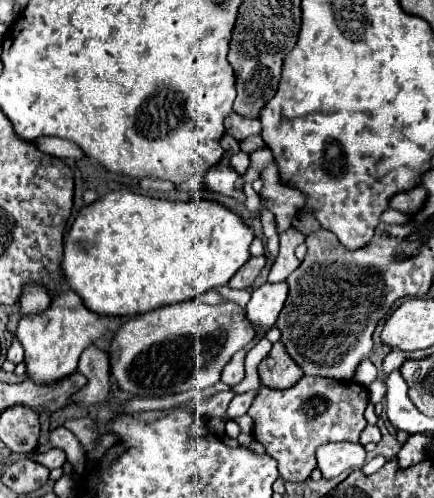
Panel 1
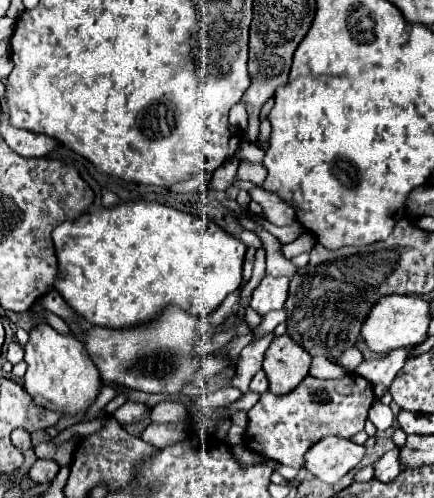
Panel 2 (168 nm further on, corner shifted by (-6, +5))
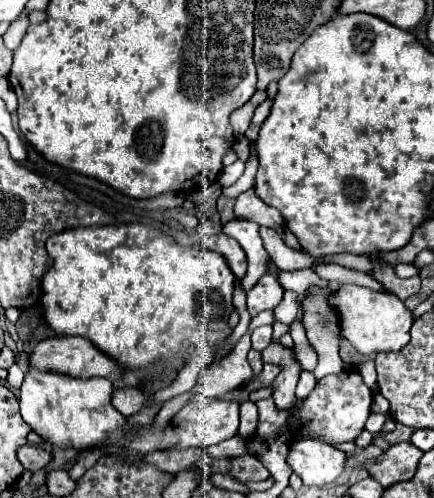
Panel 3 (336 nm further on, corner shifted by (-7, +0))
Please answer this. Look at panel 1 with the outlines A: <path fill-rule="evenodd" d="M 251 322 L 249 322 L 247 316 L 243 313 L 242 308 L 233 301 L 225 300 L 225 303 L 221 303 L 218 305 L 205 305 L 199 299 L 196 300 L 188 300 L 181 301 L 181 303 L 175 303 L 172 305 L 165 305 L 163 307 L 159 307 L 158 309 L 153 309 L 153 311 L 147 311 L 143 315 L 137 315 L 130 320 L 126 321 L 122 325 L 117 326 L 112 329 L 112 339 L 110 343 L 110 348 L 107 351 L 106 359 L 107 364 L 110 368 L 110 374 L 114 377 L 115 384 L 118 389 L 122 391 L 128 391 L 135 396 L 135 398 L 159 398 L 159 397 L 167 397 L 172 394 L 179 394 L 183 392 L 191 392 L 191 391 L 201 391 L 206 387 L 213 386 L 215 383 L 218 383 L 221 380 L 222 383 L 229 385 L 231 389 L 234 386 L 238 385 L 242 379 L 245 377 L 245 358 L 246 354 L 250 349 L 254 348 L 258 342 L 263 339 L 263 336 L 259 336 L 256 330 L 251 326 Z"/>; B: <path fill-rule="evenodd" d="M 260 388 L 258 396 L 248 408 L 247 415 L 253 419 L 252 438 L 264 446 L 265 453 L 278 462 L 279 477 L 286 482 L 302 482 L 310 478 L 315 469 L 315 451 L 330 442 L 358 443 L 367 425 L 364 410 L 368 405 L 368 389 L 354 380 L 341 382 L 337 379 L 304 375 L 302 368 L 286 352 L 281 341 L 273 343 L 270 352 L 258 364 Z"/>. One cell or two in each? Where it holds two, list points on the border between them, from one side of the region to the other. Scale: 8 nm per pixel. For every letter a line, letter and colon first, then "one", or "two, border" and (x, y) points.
A: two, border (256, 333), (223, 367), (220, 373), (221, 379)
B: two, border (304, 375), (288, 388), (274, 389), (268, 386), (261, 386)

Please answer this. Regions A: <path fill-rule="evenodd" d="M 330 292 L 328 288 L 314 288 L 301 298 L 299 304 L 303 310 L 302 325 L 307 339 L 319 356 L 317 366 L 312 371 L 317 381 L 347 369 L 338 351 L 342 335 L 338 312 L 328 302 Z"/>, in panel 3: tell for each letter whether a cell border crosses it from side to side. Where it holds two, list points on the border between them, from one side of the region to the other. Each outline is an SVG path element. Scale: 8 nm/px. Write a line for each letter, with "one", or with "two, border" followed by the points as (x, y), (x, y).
A: one

